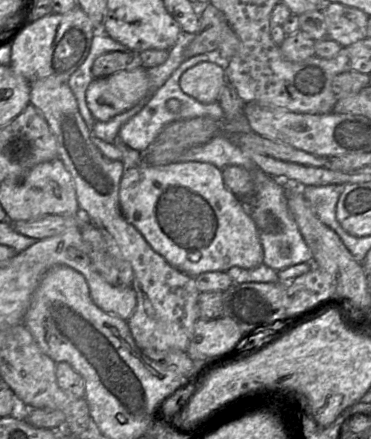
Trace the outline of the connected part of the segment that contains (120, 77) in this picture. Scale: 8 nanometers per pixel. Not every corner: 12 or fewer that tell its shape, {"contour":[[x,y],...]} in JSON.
{"contour":[[146,69],[94,78],[85,92],[94,120],[108,121],[151,94]]}

